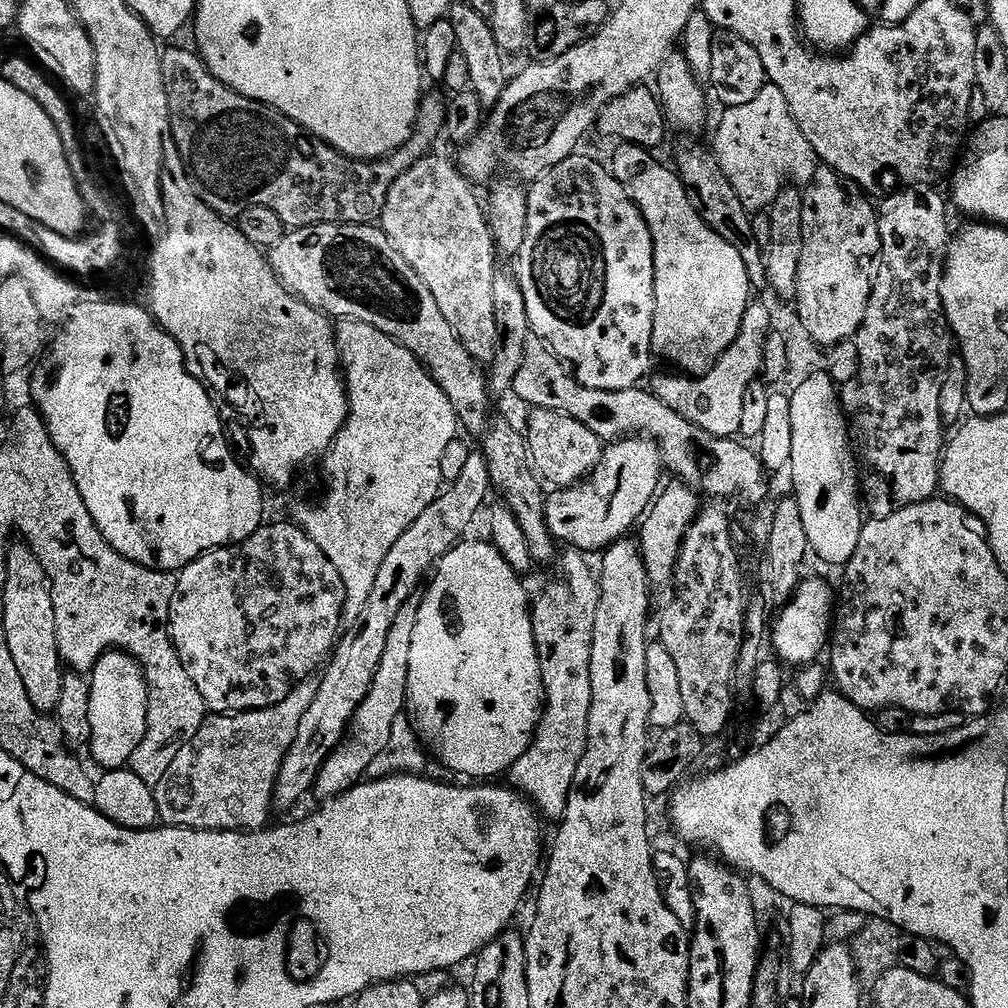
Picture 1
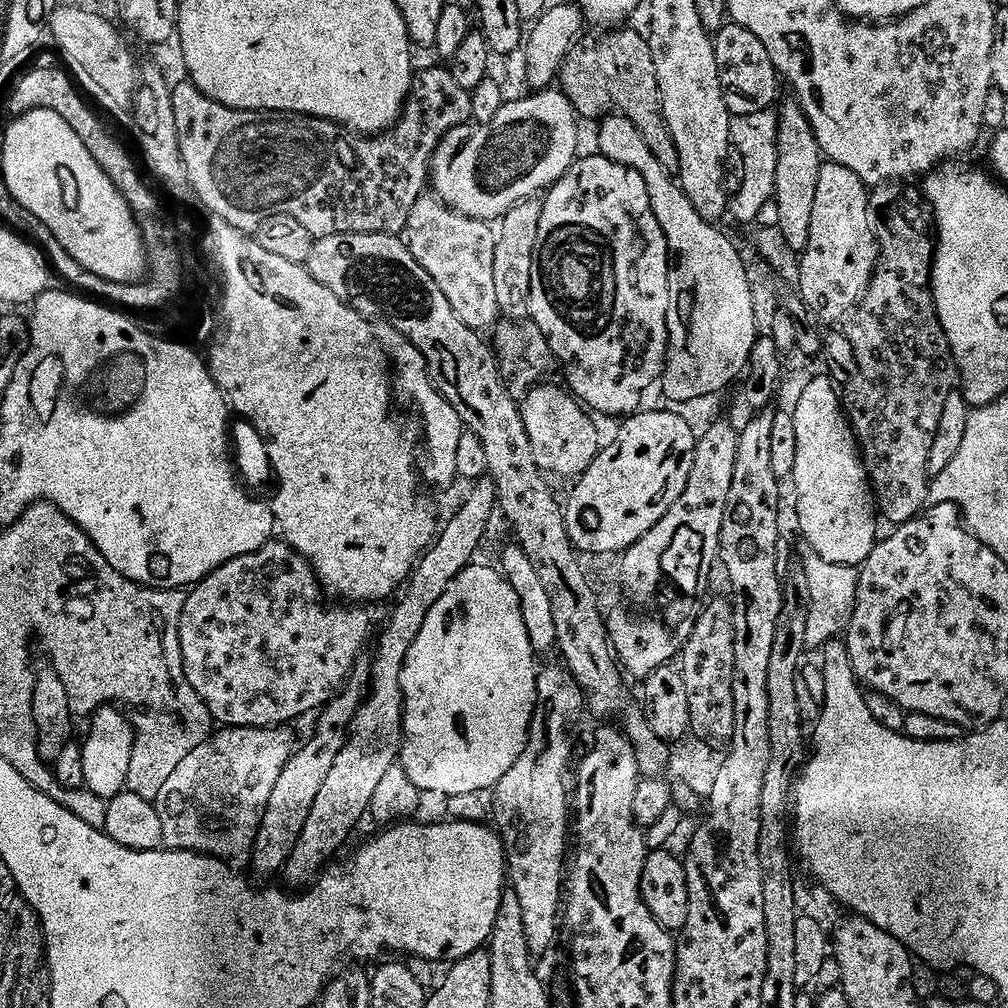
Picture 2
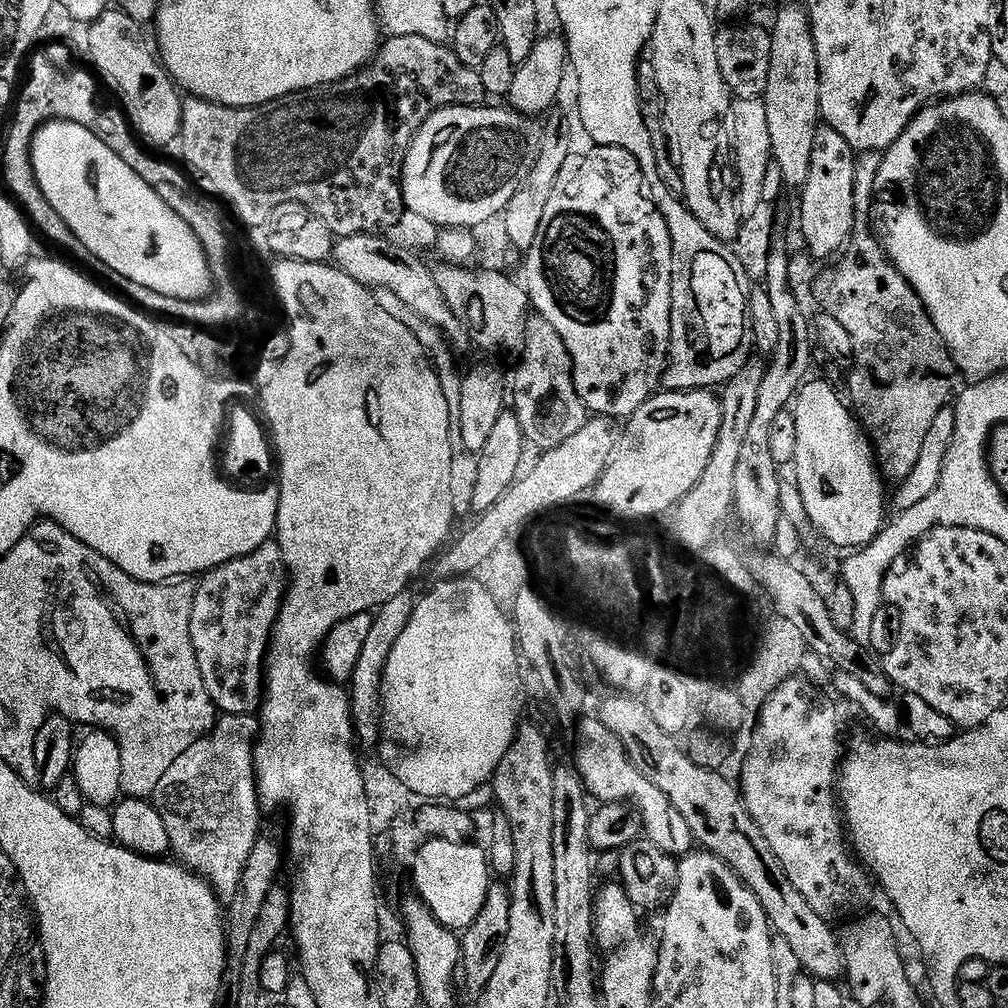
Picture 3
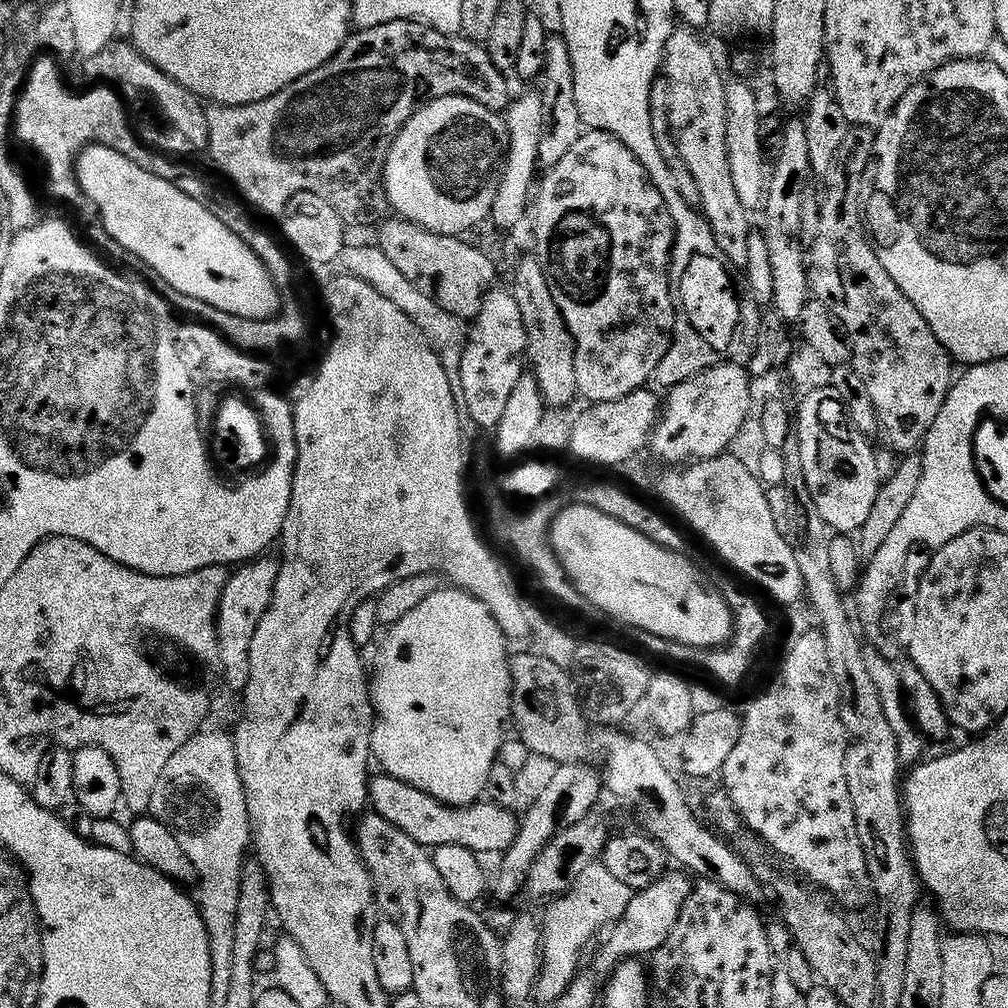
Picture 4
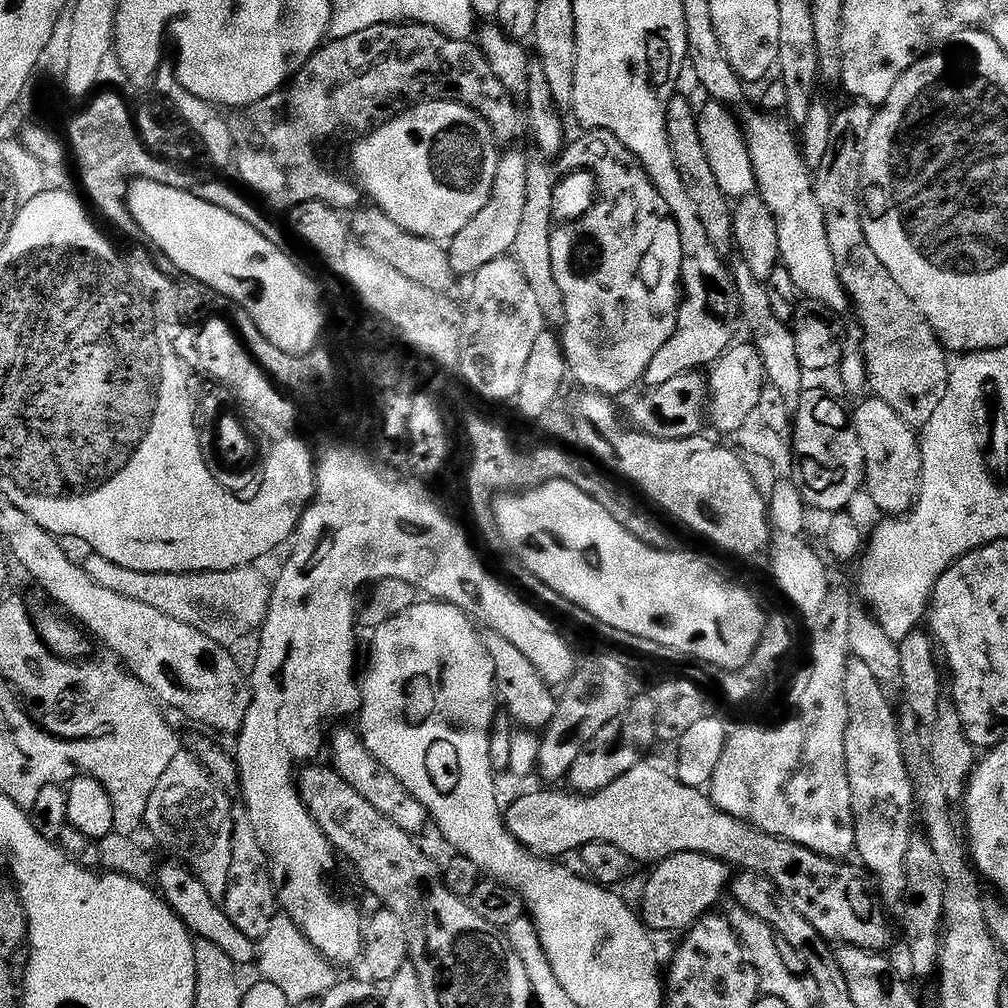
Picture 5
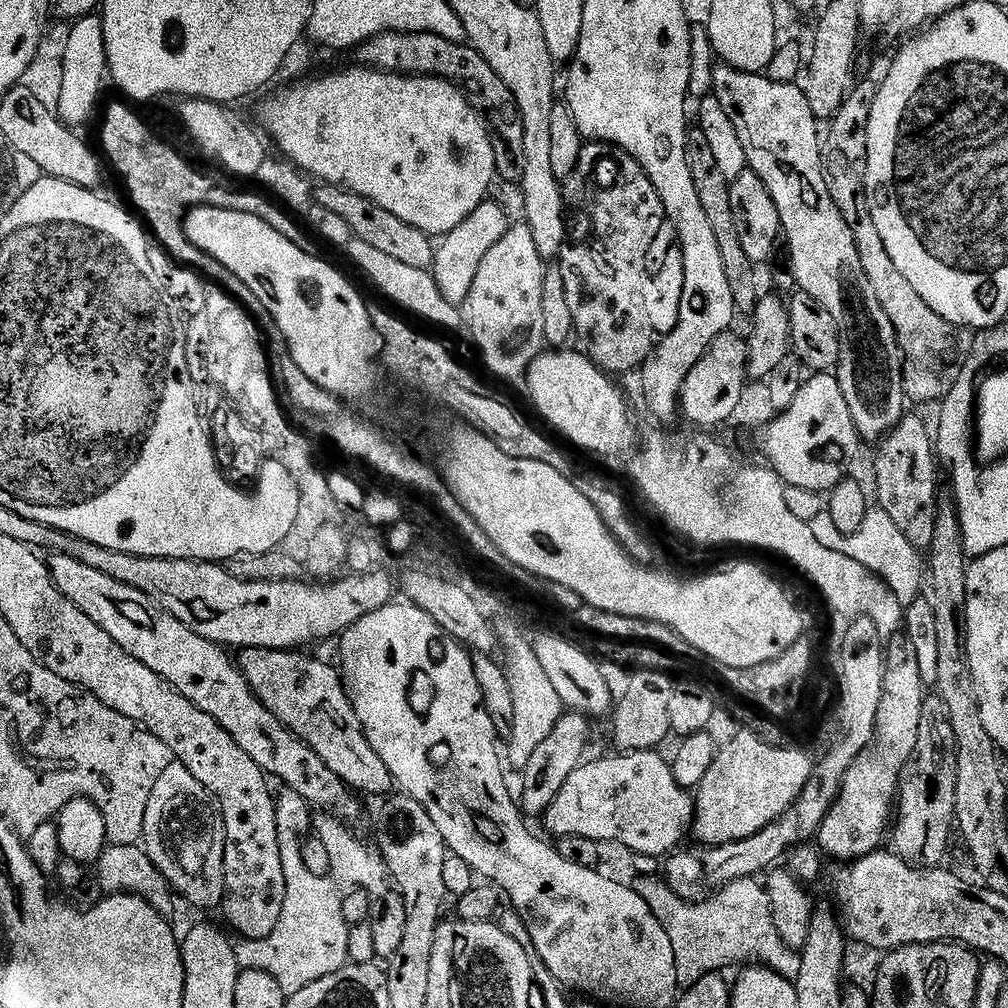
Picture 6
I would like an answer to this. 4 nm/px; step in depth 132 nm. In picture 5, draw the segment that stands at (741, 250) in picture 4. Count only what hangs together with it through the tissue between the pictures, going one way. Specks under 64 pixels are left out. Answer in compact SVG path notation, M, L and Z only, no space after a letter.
M742 258L737 259L736 262L736 265L734 263L731 265L730 271L732 279L736 281L739 315L741 317L744 315L744 320L748 323L749 330L752 331L750 340L760 352L767 383L780 388L785 396L786 406L792 414L795 414L800 411L800 397L805 395L806 392L806 388L800 385L802 369L798 362L796 336L793 334L791 327L785 321L780 320L778 314L774 314L765 285L758 278L754 278L750 266Z

